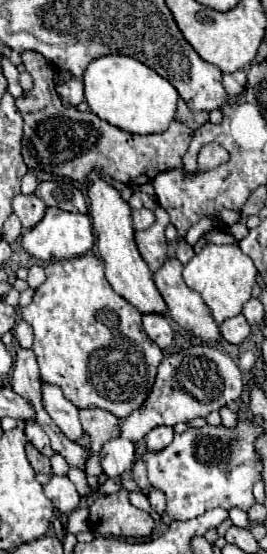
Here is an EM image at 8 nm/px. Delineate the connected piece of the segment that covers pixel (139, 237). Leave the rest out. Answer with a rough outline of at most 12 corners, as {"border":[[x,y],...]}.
{"border":[[157,207],[157,221],[135,235],[139,253],[151,271],[167,259],[163,233],[169,213]]}

